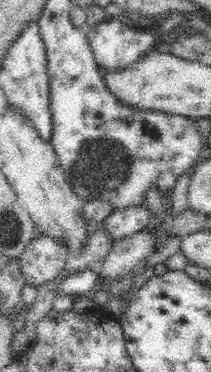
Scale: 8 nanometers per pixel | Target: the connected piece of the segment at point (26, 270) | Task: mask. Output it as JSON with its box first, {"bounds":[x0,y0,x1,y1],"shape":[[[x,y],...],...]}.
{"bounds":[20,236,69,286],"shape":[[[49,236],[32,239],[20,256],[20,269],[25,284],[42,286],[60,276],[69,257],[67,248]]]}

